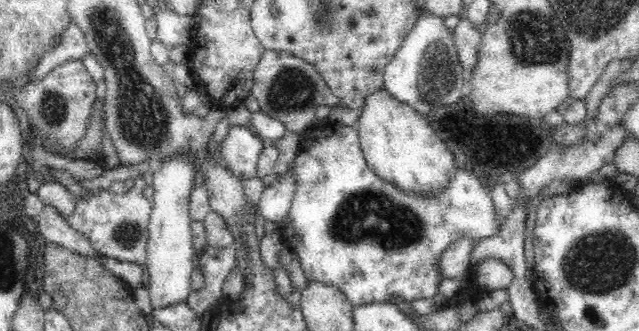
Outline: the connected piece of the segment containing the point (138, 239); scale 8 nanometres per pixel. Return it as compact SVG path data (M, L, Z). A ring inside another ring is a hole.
M142 176L136 177L136 184L123 194L113 193L109 189L95 190L88 199L75 198L74 214L68 223L74 231L82 233L98 250L100 256L115 258L120 262L146 262L146 247L149 237L149 223L152 214L150 200L142 194L146 181Z

